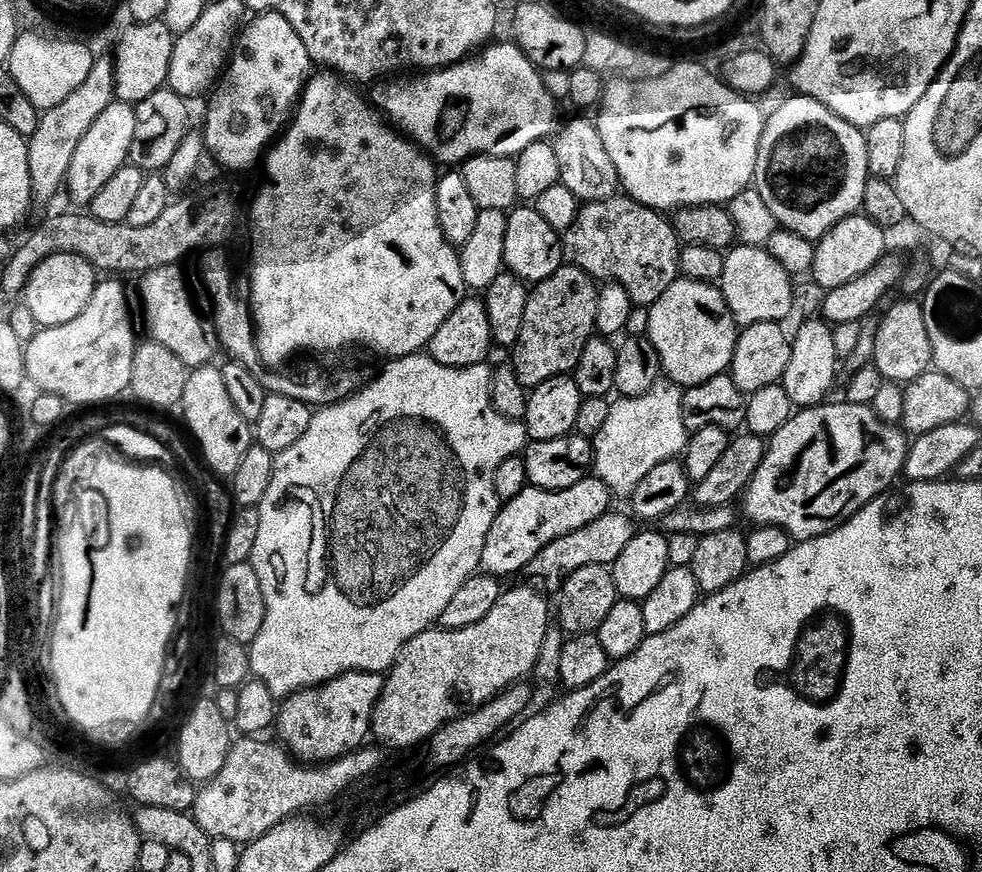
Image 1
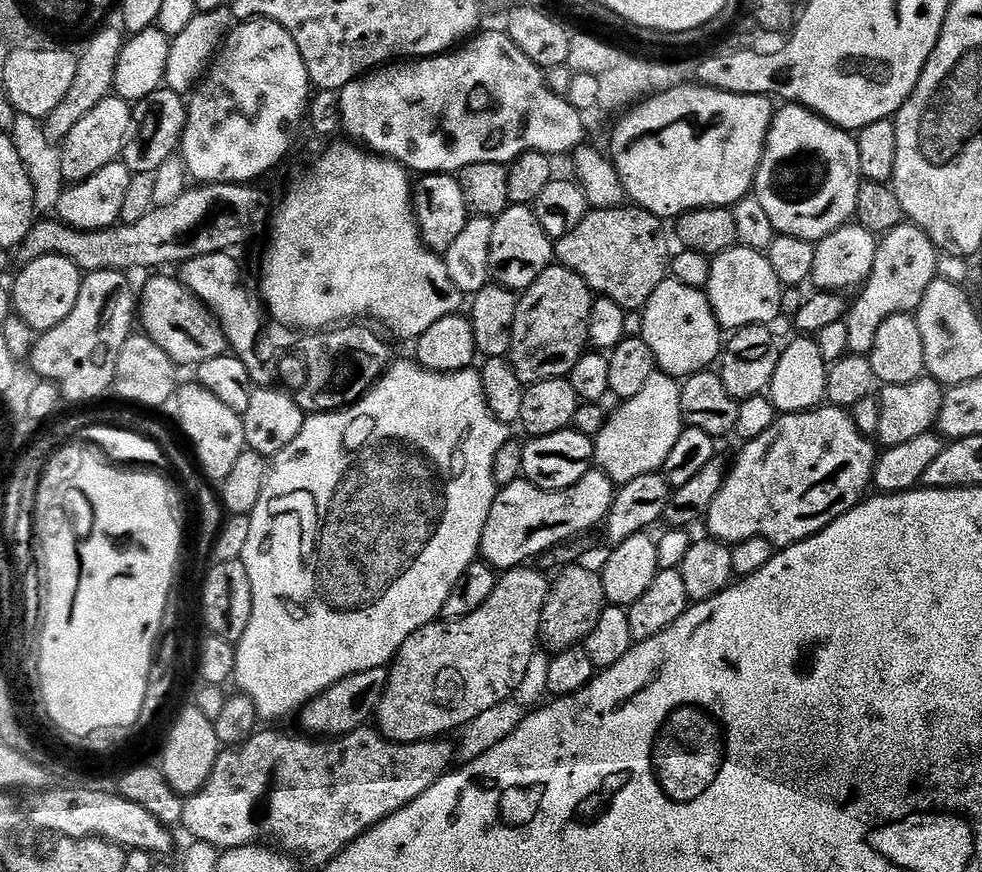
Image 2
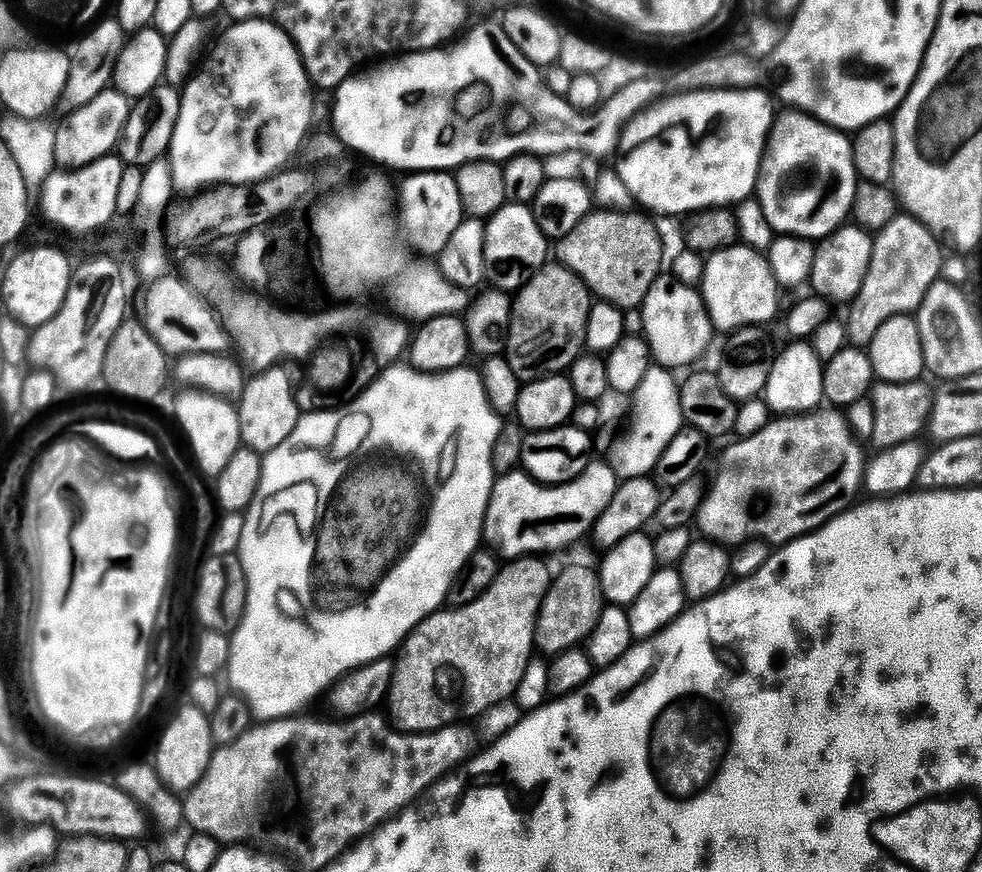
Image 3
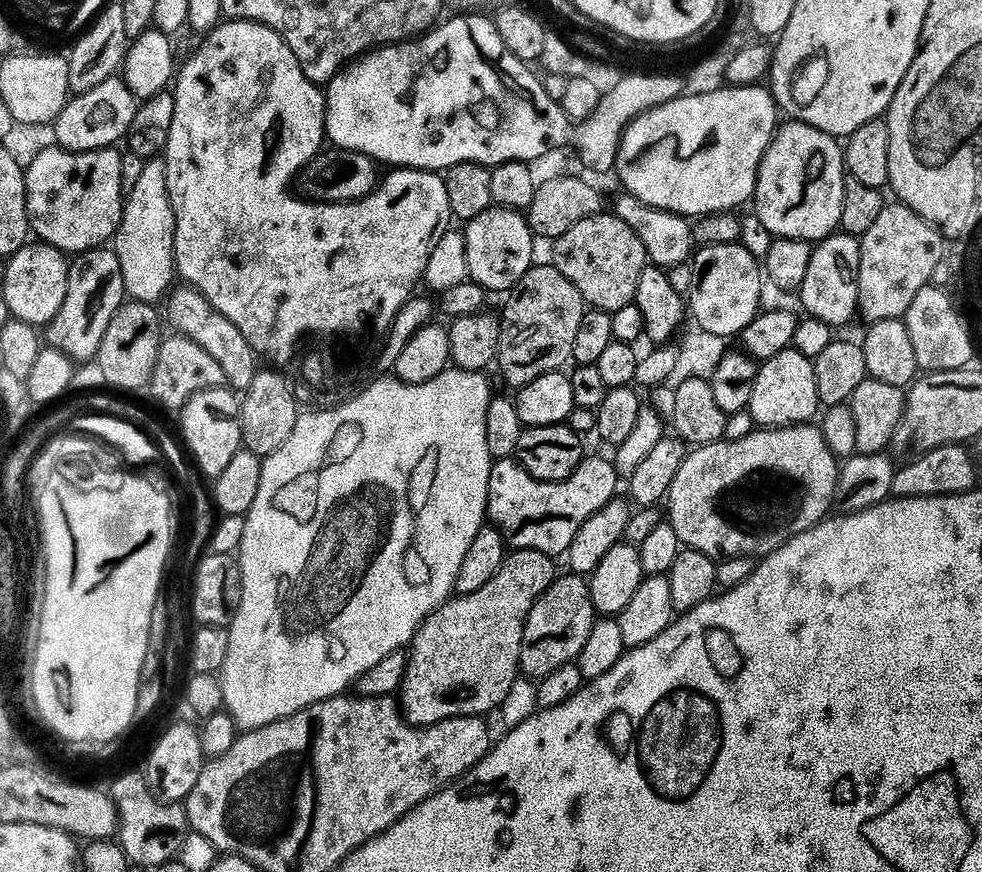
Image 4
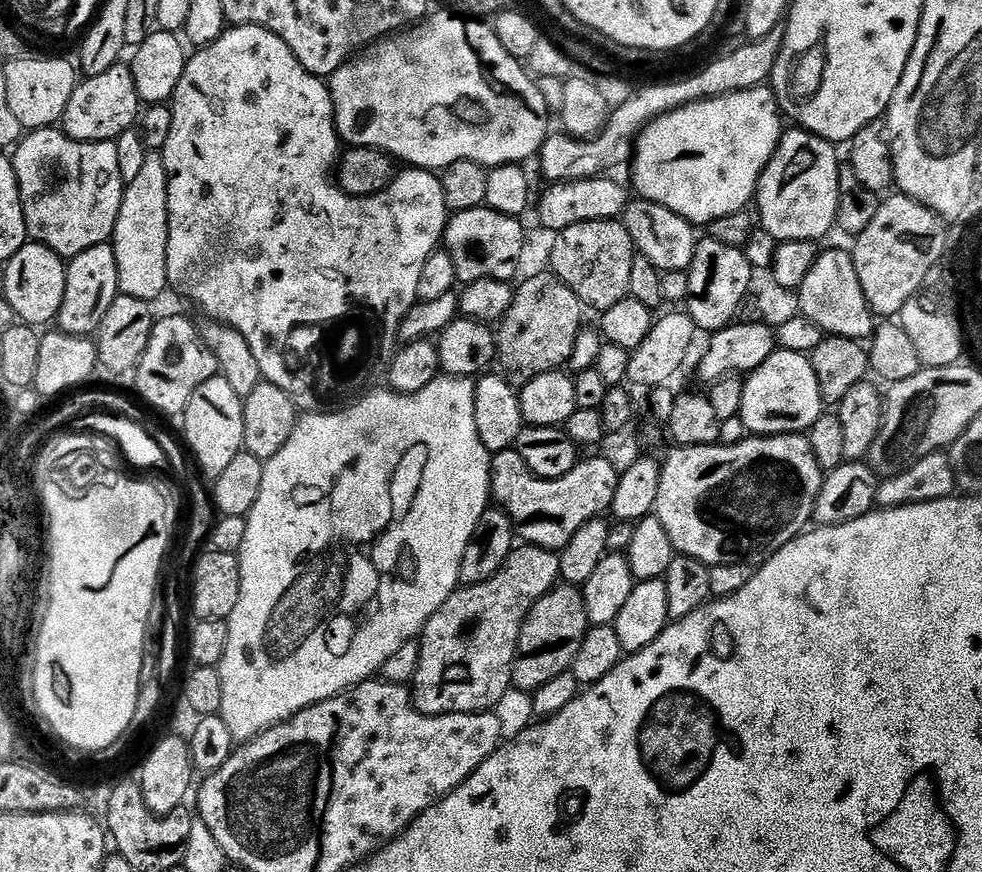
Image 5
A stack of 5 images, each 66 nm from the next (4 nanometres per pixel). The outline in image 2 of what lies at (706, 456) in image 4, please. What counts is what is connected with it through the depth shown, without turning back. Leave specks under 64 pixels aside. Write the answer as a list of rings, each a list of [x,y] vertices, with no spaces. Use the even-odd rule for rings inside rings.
[[[817,406],[810,412],[790,412],[781,415],[774,420],[767,432],[762,433],[760,437],[755,437],[747,441],[747,443],[743,445],[745,448],[741,450],[740,457],[737,458],[736,464],[734,460],[734,463],[729,467],[724,485],[719,494],[717,494],[717,497],[714,498],[713,504],[706,515],[706,523],[708,522],[708,528],[710,530],[709,535],[713,539],[727,544],[737,544],[749,540],[752,537],[763,536],[765,539],[769,539],[771,543],[780,550],[792,544],[797,544],[798,541],[816,536],[817,533],[837,520],[838,517],[849,512],[851,508],[855,508],[857,504],[861,503],[862,497],[865,495],[863,492],[867,490],[868,484],[870,488],[870,485],[873,483],[878,461],[878,451],[876,452],[877,445],[875,443],[872,445],[871,442],[872,440],[860,431],[853,417],[849,415],[843,407]]]

